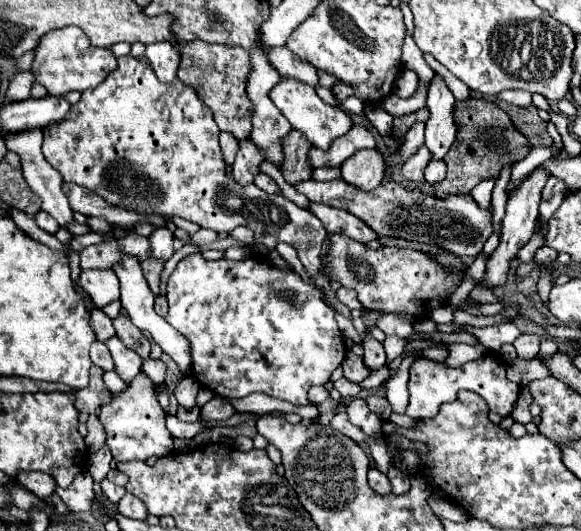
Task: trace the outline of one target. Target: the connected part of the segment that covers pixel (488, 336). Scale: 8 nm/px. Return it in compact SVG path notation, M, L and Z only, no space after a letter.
M511 322L499 324L499 326L487 326L487 328L471 328L469 326L465 332L473 334L487 350L493 350L493 352L499 352L499 348L505 342L515 342L521 336L521 330Z

